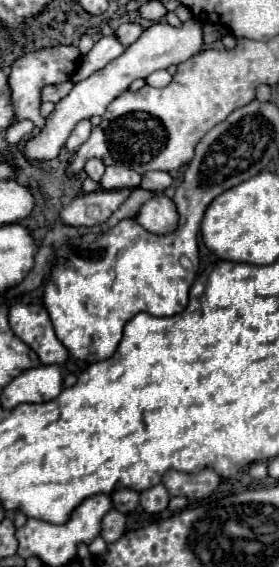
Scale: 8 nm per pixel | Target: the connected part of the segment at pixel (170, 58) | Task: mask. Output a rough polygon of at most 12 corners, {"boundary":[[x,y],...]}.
{"boundary":[[196,18],[152,24],[56,104],[26,142],[52,160],[80,120],[102,116],[136,78],[184,62],[204,46]]}

